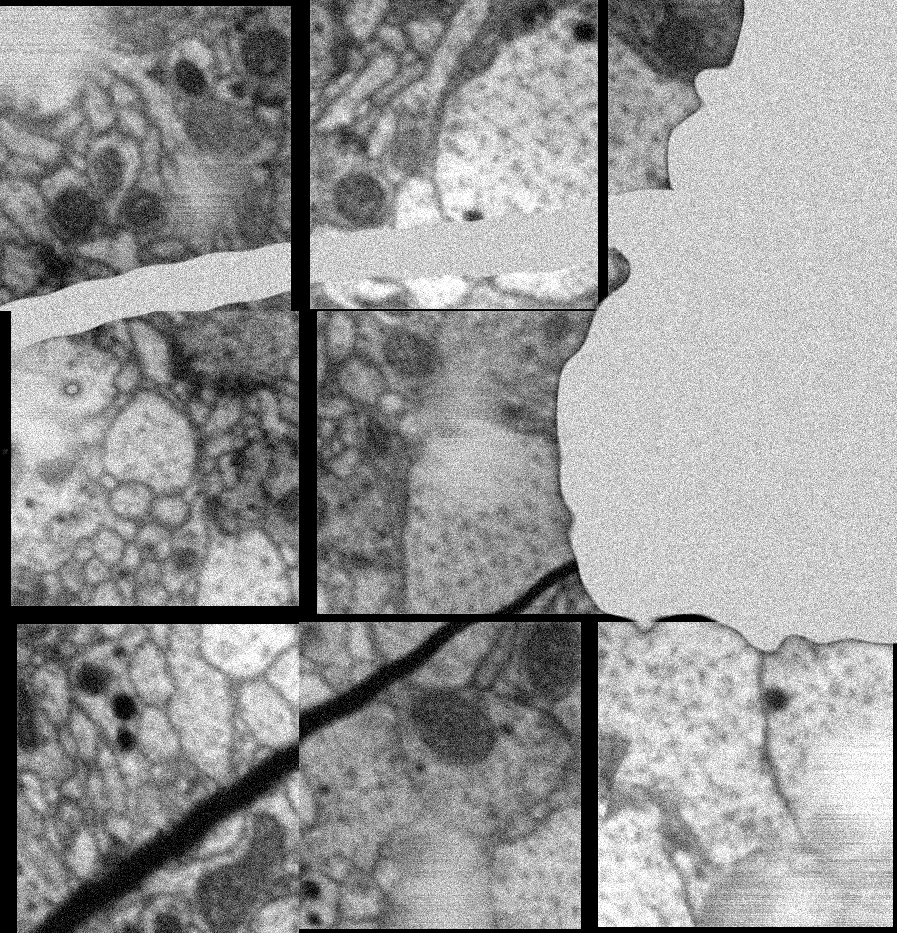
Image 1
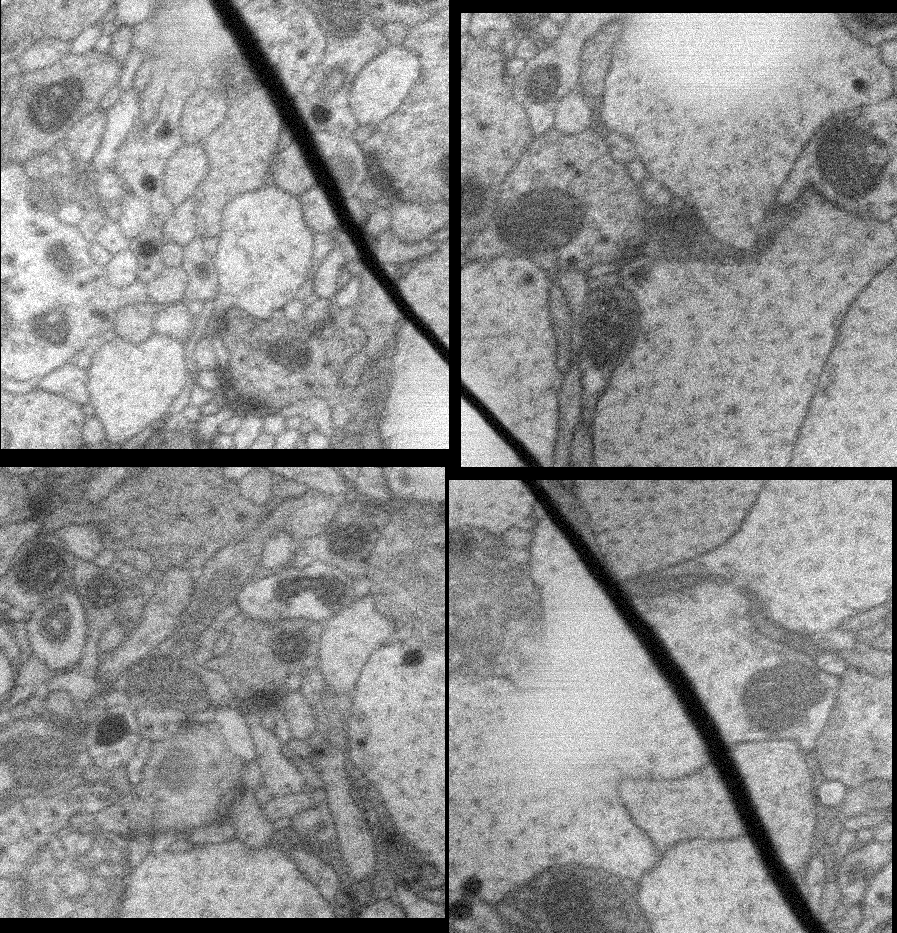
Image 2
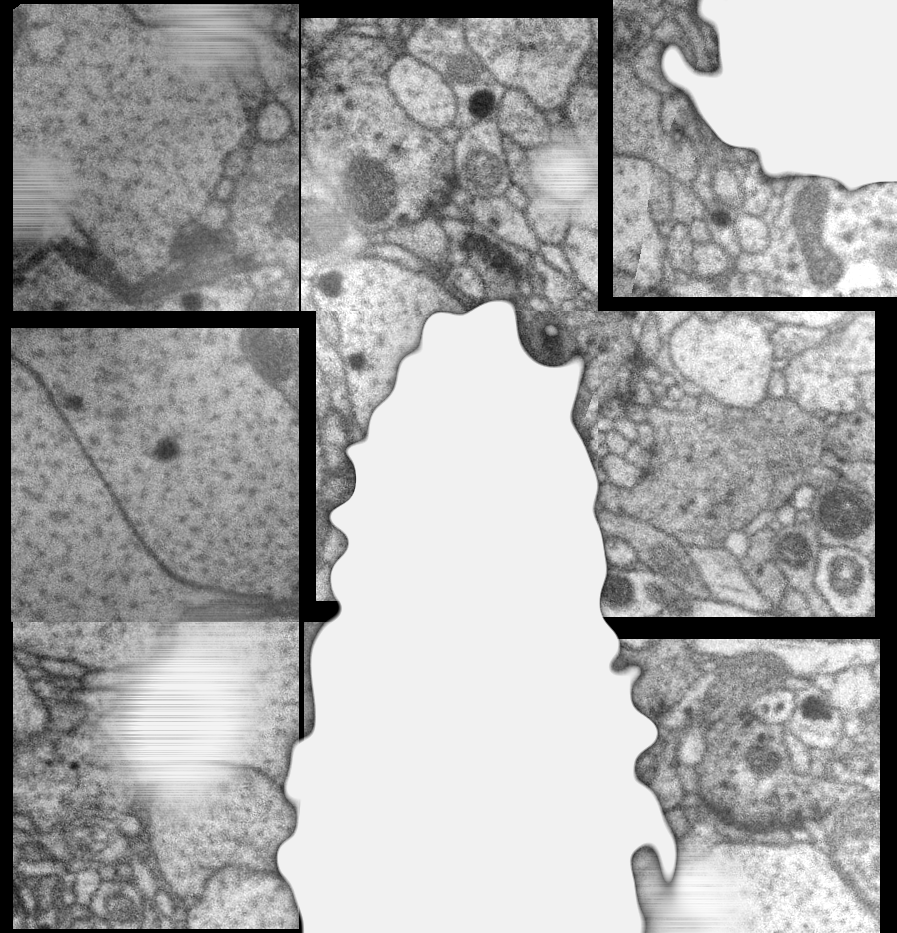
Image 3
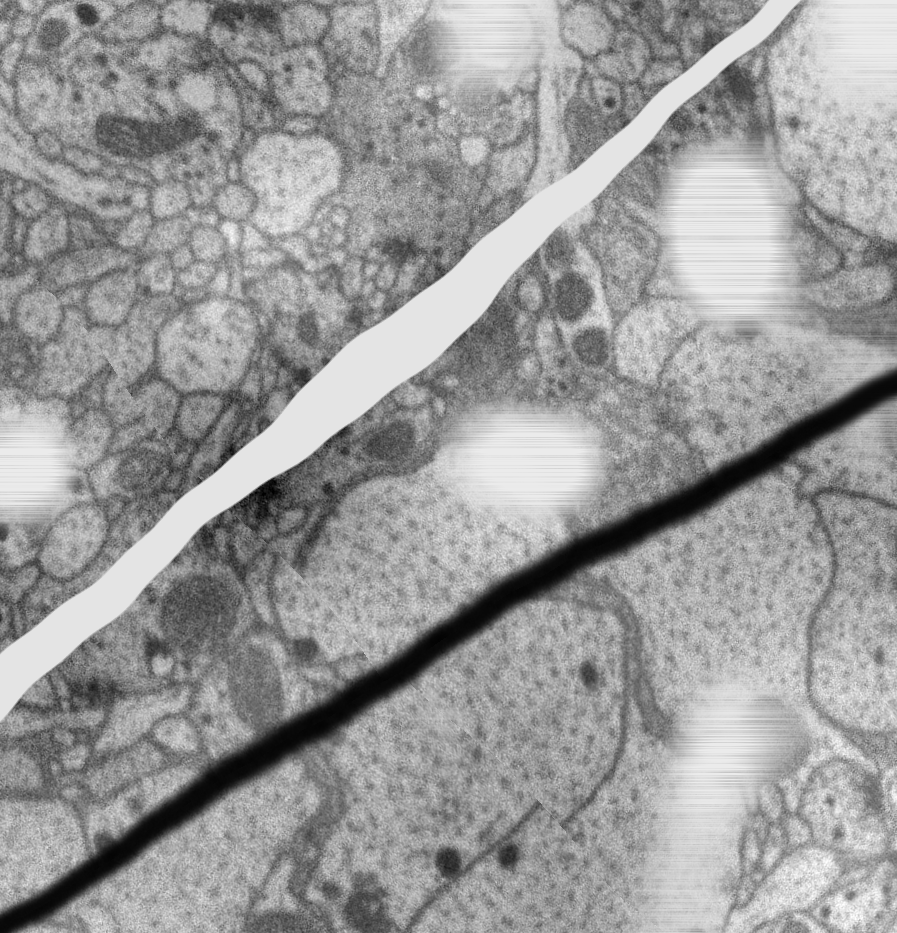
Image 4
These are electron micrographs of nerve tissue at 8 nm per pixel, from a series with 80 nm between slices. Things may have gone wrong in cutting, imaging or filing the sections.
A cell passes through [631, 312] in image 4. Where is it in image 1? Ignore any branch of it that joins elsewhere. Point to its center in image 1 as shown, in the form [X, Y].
[435, 283]

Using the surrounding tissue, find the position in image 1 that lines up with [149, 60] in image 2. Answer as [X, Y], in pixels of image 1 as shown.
[96, 779]

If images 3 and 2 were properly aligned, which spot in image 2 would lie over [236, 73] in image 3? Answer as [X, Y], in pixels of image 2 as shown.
[596, 65]

